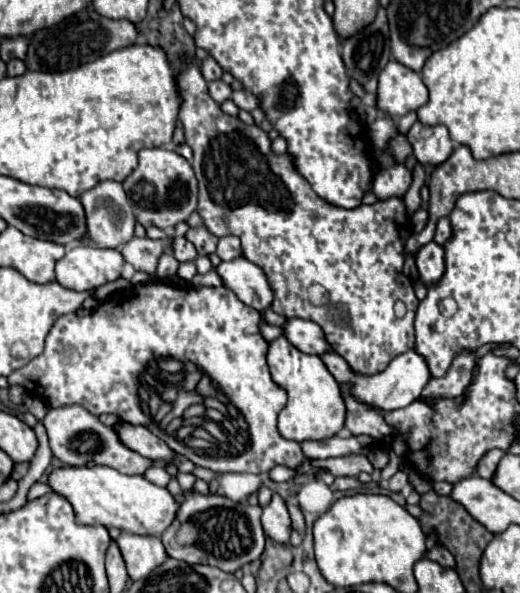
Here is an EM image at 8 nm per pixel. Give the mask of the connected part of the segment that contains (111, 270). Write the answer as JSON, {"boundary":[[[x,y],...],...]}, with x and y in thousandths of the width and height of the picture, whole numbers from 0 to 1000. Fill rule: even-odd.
{"boundary":[[[144,413],[110,440],[110,477],[140,491],[171,491],[233,467],[237,433],[229,423]]]}

